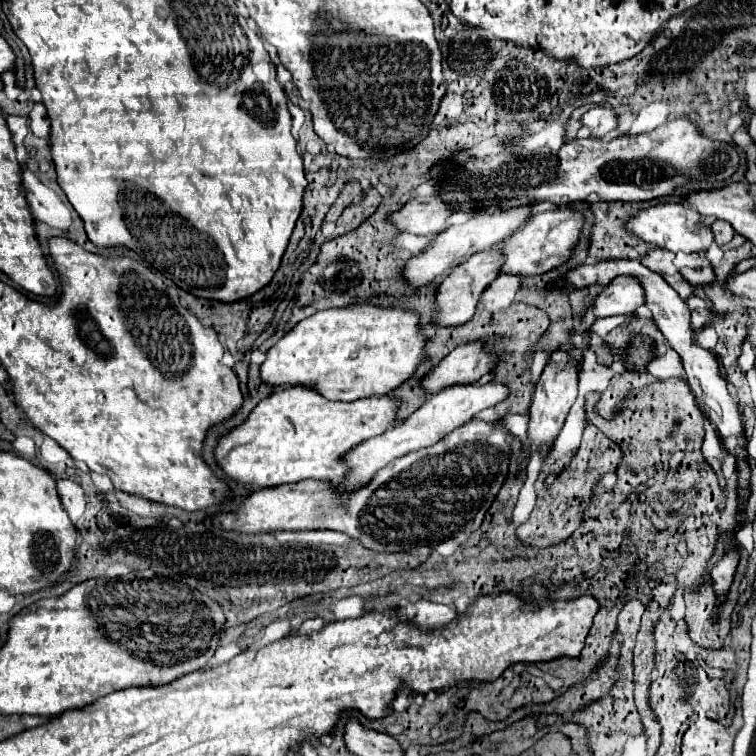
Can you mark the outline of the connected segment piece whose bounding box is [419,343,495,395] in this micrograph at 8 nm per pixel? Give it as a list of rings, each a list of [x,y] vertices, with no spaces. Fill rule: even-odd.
[[[481,343],[459,345],[419,381],[419,387],[427,395],[435,395],[451,385],[469,385],[489,373],[493,363],[495,359]]]

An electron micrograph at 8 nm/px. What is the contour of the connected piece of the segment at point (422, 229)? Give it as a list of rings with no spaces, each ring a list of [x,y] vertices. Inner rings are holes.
[[[415,197],[389,215],[389,225],[397,225],[399,231],[431,237],[445,229],[445,219],[451,213],[453,207],[445,205],[439,197]]]

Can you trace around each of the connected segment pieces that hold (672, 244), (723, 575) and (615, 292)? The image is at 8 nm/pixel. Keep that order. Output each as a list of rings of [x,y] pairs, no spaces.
[[[657,203],[653,207],[641,209],[637,211],[633,217],[629,217],[629,221],[625,221],[625,227],[629,229],[629,233],[633,233],[635,237],[643,239],[649,245],[667,249],[667,251],[685,251],[685,253],[695,253],[701,249],[709,249],[709,245],[713,243],[713,233],[709,227],[699,227],[699,215],[689,209],[683,203]]]
[[[731,545],[725,553],[725,557],[715,565],[715,569],[711,571],[711,577],[713,577],[713,583],[715,583],[715,593],[719,599],[725,597],[731,581],[733,581],[733,573],[735,573],[735,567],[737,567],[737,561],[739,561],[739,555],[735,551],[735,547]]]
[[[615,277],[609,285],[605,285],[595,297],[591,311],[595,317],[609,315],[629,315],[635,313],[639,305],[645,303],[643,289],[635,277]]]

